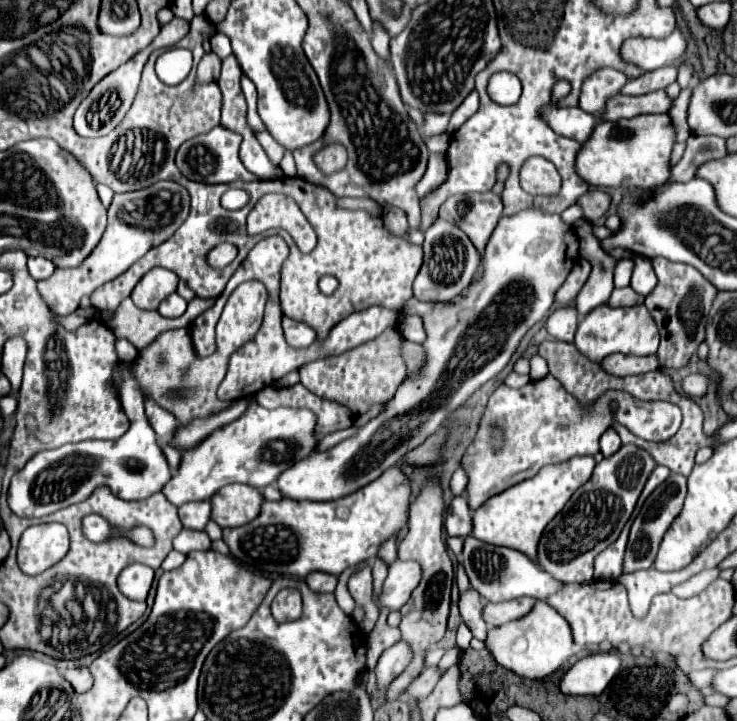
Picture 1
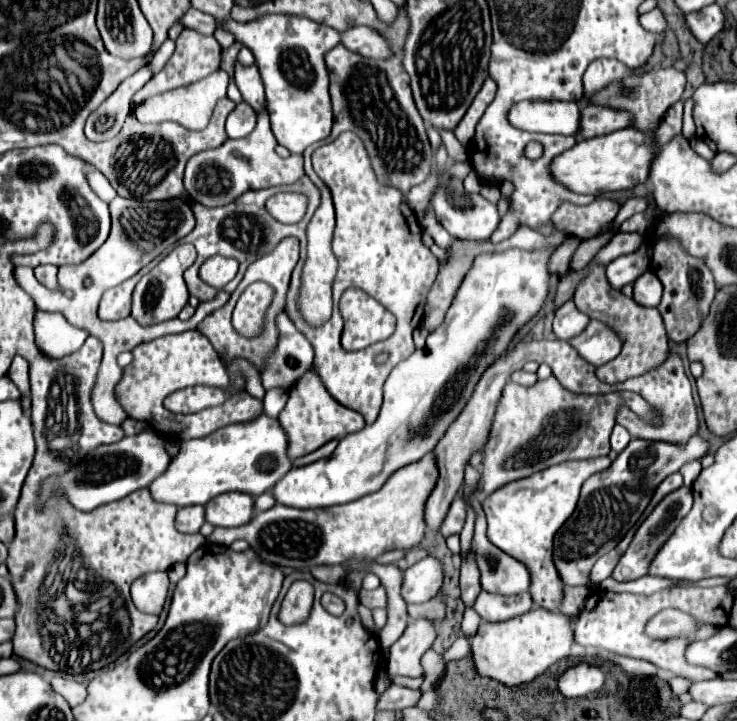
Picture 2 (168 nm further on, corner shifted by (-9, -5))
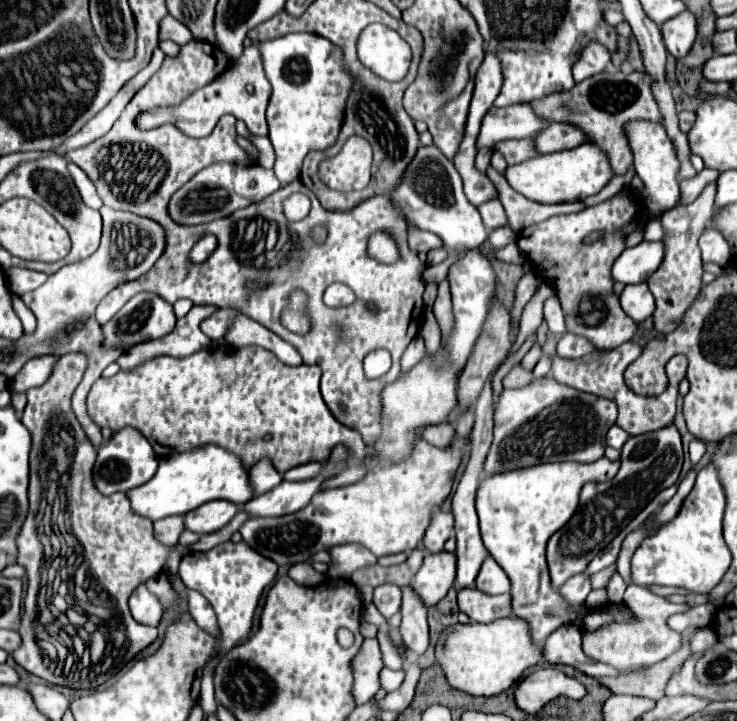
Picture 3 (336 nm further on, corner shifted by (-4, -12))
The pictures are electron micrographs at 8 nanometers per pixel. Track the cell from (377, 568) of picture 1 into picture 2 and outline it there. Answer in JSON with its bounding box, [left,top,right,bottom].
[360,587,386,609]

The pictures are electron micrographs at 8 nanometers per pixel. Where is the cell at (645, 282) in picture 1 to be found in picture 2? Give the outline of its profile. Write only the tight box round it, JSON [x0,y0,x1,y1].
[634,271,662,307]

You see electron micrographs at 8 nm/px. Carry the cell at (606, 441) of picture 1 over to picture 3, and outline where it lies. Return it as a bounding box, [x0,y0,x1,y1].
[607,426,629,450]

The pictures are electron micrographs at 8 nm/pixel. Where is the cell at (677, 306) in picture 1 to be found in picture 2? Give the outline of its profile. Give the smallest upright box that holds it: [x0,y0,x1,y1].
[650,235,716,341]

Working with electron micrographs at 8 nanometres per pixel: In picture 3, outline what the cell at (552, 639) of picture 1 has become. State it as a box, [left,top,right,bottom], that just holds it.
[435,616,543,696]

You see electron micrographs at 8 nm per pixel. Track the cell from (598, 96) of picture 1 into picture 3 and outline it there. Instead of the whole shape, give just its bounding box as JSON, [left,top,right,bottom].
[573,44,611,82]

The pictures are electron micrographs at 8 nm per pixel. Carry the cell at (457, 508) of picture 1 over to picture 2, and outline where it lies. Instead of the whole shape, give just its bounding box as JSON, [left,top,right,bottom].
[440,499,466,537]

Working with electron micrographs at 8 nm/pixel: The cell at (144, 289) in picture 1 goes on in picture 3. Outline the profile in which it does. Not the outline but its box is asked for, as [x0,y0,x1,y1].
[103,292,177,346]

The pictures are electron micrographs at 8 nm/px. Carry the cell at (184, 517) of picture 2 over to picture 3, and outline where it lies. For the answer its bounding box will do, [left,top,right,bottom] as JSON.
[155,516,185,546]

